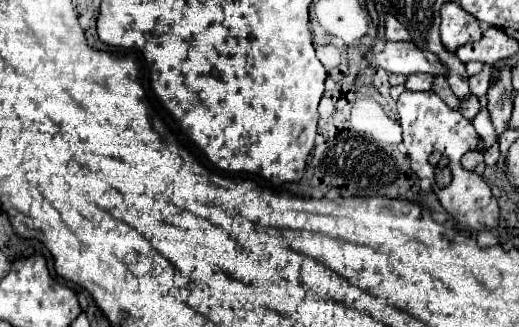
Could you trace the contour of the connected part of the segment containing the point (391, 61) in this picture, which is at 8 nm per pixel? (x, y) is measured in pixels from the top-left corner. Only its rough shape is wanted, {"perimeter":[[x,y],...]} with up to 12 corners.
{"perimeter":[[385,41],[365,51],[389,73],[443,75],[437,55],[415,43]]}

